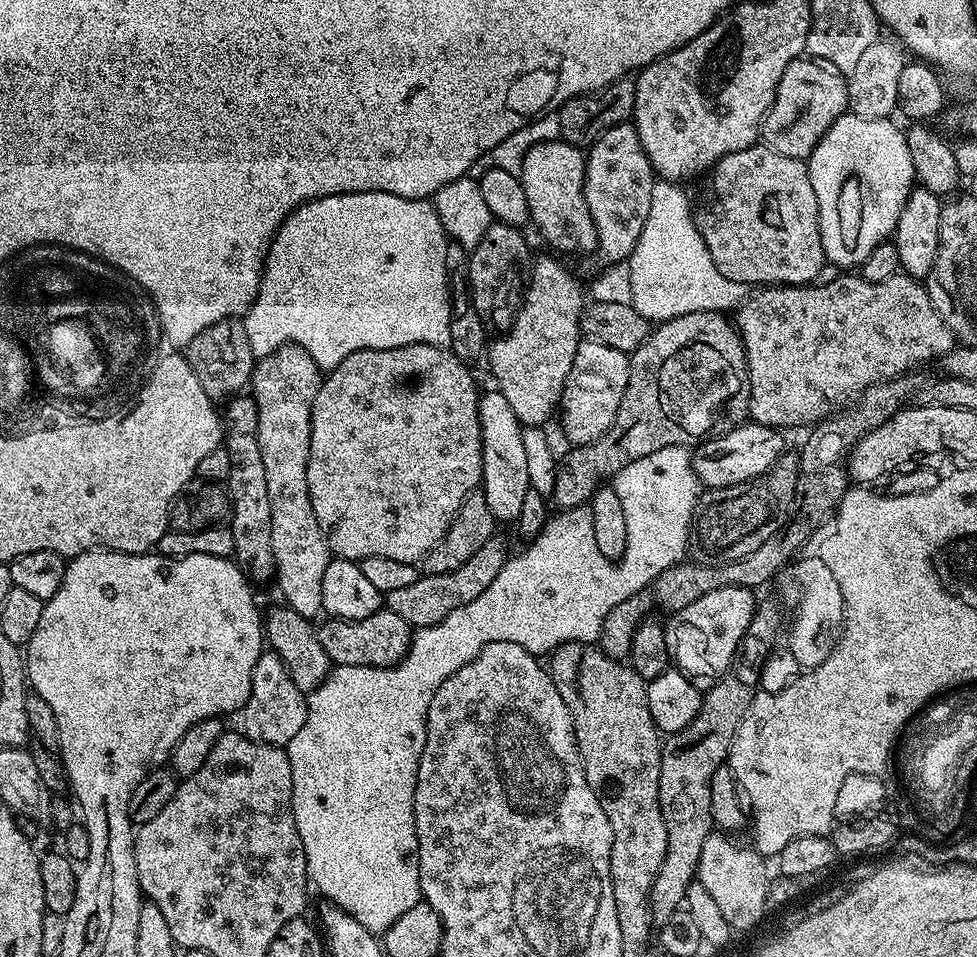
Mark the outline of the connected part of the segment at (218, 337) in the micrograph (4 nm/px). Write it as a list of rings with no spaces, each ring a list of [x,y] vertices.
[[[229,318],[222,322],[214,322],[214,326],[206,326],[206,330],[199,332],[187,344],[186,355],[188,365],[194,370],[198,382],[202,382],[202,390],[206,390],[213,402],[227,401],[249,387],[254,357],[250,350],[250,338],[246,338],[243,319]]]

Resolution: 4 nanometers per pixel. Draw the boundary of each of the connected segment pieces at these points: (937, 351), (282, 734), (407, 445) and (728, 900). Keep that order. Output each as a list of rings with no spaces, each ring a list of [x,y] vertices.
[[[840,274],[837,280],[828,280],[825,284],[813,282],[803,286],[764,286],[753,291],[748,299],[735,309],[734,323],[740,340],[744,344],[744,353],[748,359],[748,398],[746,412],[758,424],[765,424],[777,430],[784,428],[800,428],[803,424],[819,425],[821,421],[829,419],[833,414],[839,413],[849,404],[860,399],[866,389],[881,382],[892,382],[903,377],[904,372],[916,368],[919,364],[928,364],[939,361],[954,347],[954,337],[946,326],[946,322],[934,310],[934,302],[930,298],[927,287],[919,279],[897,274],[886,282],[866,282],[859,274]]]
[[[271,650],[261,652],[258,662],[254,666],[254,678],[250,686],[250,698],[244,703],[242,717],[244,725],[242,731],[249,740],[256,740],[259,744],[275,744],[287,746],[302,730],[308,713],[306,693],[298,690],[278,654]]]
[[[411,344],[410,346],[402,346],[401,348],[387,348],[386,350],[358,350],[354,354],[350,354],[342,361],[337,368],[331,369],[321,379],[320,389],[314,398],[314,406],[312,407],[312,421],[310,422],[310,458],[306,466],[306,484],[310,490],[310,504],[314,506],[314,518],[318,518],[318,526],[322,530],[322,534],[328,540],[328,551],[333,557],[341,560],[362,561],[366,558],[395,558],[398,562],[410,562],[416,564],[423,561],[424,557],[431,552],[434,545],[439,542],[442,537],[450,530],[450,526],[454,522],[454,518],[458,514],[458,510],[462,506],[462,502],[468,495],[482,484],[482,430],[478,420],[478,402],[480,401],[480,392],[476,388],[476,380],[472,377],[472,372],[465,361],[459,360],[454,353],[448,348],[435,348],[429,344]]]
[[[714,830],[702,842],[702,854],[698,854],[698,866],[695,879],[704,887],[706,894],[714,898],[718,910],[722,910],[722,918],[726,918],[729,929],[748,932],[760,924],[764,911],[769,911],[768,876],[769,861],[756,851],[755,847],[743,848],[731,840],[731,835]]]

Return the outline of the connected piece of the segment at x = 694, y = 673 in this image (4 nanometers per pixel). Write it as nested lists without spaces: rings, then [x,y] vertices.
[[[728,584],[725,588],[710,590],[710,594],[702,594],[698,602],[690,602],[690,606],[672,612],[664,624],[669,655],[676,664],[680,663],[677,664],[679,671],[691,678],[701,690],[711,688],[724,677],[736,656],[738,642],[742,642],[756,615],[758,599],[750,589],[744,587]]]

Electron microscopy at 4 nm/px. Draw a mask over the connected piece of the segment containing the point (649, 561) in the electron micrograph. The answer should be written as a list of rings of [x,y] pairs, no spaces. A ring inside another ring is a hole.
[[[671,444],[662,450],[654,450],[654,454],[646,454],[646,458],[630,462],[630,466],[626,466],[626,470],[614,478],[614,487],[626,514],[626,550],[622,557],[622,568],[628,573],[628,578],[636,583],[637,589],[647,589],[662,574],[662,570],[681,563],[687,557],[684,555],[690,552],[694,517],[702,495],[702,485],[692,468],[692,457],[693,453],[687,452],[684,446]]]

